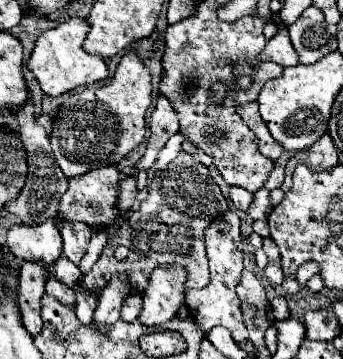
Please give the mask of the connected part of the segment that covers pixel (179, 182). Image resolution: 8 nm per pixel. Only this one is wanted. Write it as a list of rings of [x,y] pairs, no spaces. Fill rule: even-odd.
[[[180,151],[180,155],[164,171],[156,173],[150,185],[148,199],[108,239],[100,259],[94,263],[94,267],[88,273],[82,275],[78,289],[84,289],[90,295],[98,297],[100,291],[104,289],[104,283],[108,283],[112,275],[120,275],[120,271],[128,271],[128,279],[132,279],[132,293],[144,295],[152,271],[160,265],[174,265],[176,261],[180,261],[180,265],[188,271],[188,279],[184,287],[186,291],[194,287],[206,287],[210,283],[210,271],[208,271],[208,257],[204,247],[204,227],[208,227],[208,223],[212,223],[216,215],[224,215],[224,211],[228,211],[228,203],[220,187],[210,177],[208,169],[200,165],[192,155]],[[118,245],[130,249],[126,261],[118,261],[114,257],[114,249]]]

